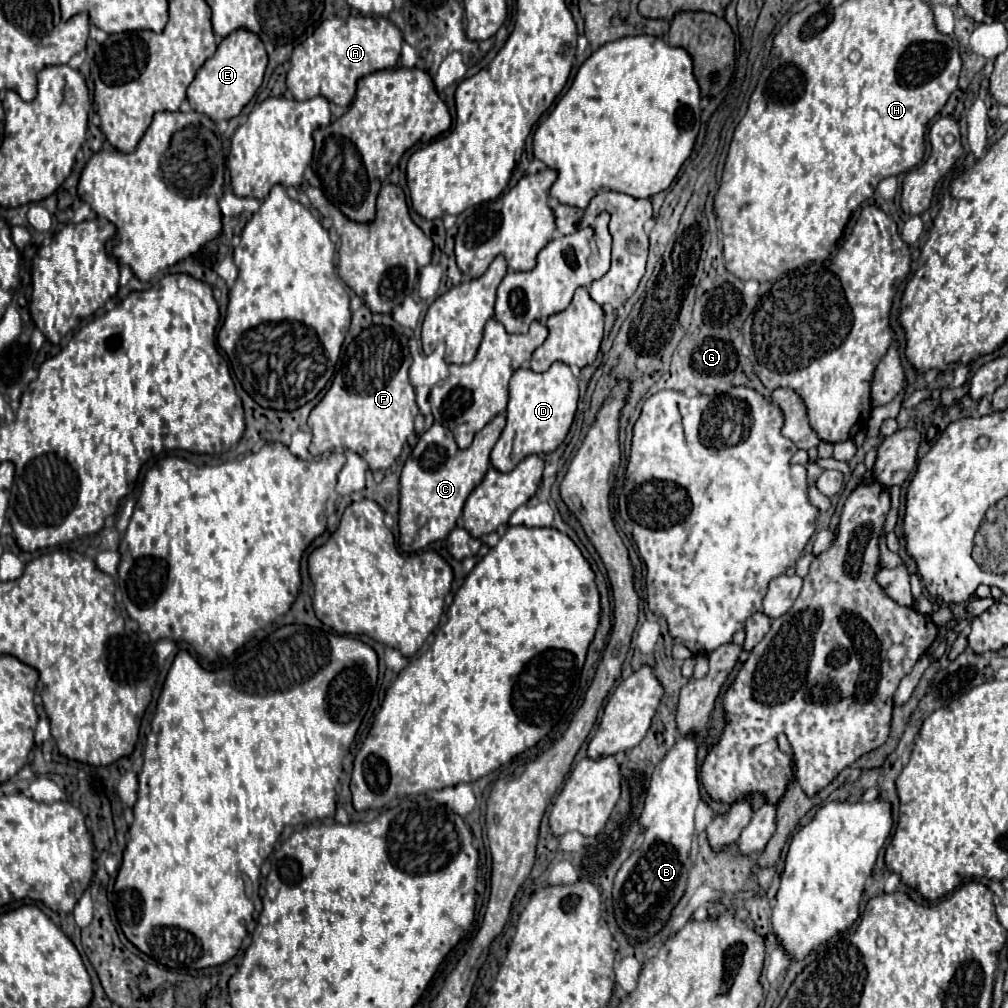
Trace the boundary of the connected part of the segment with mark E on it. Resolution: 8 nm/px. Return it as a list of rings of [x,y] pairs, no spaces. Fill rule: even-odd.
[[[247,30],[233,32],[231,36],[221,40],[215,56],[201,66],[201,70],[197,72],[195,80],[187,90],[187,100],[195,112],[211,118],[213,122],[231,120],[255,96],[257,88],[263,82],[265,68],[267,68],[267,54],[263,42],[253,32]]]

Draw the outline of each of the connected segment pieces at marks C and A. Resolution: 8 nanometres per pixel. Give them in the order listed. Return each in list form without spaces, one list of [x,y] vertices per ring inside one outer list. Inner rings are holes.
[[[495,416],[483,430],[475,434],[467,450],[459,450],[449,428],[433,424],[417,442],[401,472],[399,496],[399,544],[407,554],[423,550],[427,544],[443,540],[457,526],[467,496],[481,484],[487,468],[489,454],[505,428],[505,416]]]
[[[347,16],[325,20],[313,36],[293,50],[287,88],[295,100],[323,96],[341,108],[349,108],[357,94],[357,82],[373,72],[391,70],[401,58],[403,34],[385,16]]]

